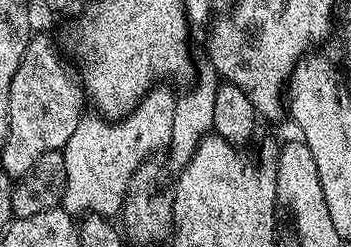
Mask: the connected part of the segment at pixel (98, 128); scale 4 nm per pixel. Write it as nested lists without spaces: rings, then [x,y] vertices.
[[[165,84],[154,85],[126,118],[110,120],[100,116],[82,117],[63,151],[67,164],[67,188],[63,206],[70,214],[120,215],[132,170],[160,155],[157,153],[160,150],[162,153],[171,140],[171,124],[175,124],[178,95],[169,91],[169,88]]]

